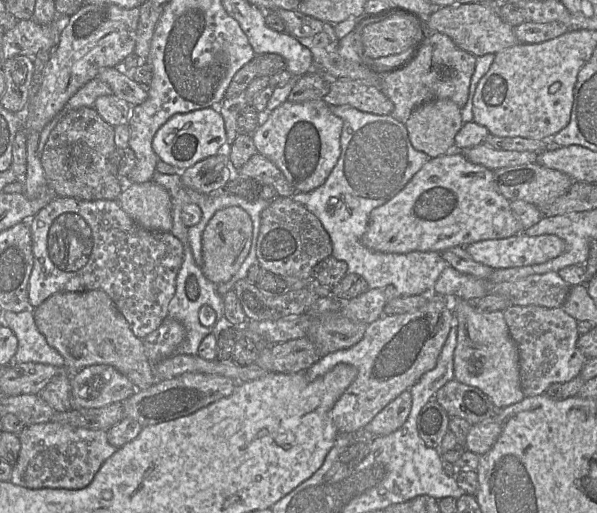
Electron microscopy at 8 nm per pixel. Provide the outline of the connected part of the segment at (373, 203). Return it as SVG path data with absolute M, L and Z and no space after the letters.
M350 105L330 106L330 109L333 114L343 120L340 157L321 186L307 193L296 192L292 197L293 200L304 205L320 220L331 238L332 256L337 260L345 261L348 273L362 276L370 289L393 285L398 290L400 297L434 294L437 279L449 266L439 252L382 253L365 247L361 242L361 238L368 228L371 211L399 193L431 157L412 146L405 124L390 114L378 115L363 112Z

